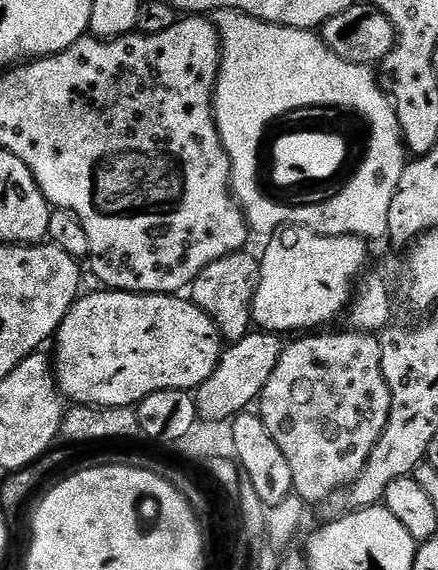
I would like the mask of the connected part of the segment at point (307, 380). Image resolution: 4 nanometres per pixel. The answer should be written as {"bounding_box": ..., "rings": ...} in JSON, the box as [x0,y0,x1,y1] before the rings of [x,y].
{"bounding_box":[260,331,390,506],"rings":[[[345,331],[331,336],[306,334],[295,344],[287,343],[260,397],[264,426],[268,426],[268,434],[276,438],[276,446],[280,446],[284,458],[288,458],[288,466],[292,466],[294,492],[310,506],[324,503],[330,495],[333,497],[349,489],[357,481],[384,434],[384,426],[388,426],[390,387],[384,382],[380,358],[382,341],[374,334]]]}

